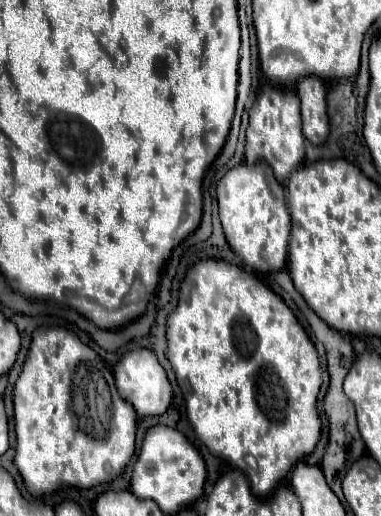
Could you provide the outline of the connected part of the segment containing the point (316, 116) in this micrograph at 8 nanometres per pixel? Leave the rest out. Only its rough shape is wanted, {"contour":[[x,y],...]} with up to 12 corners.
{"contour":[[317,76],[297,82],[303,136],[329,134],[325,86]]}

